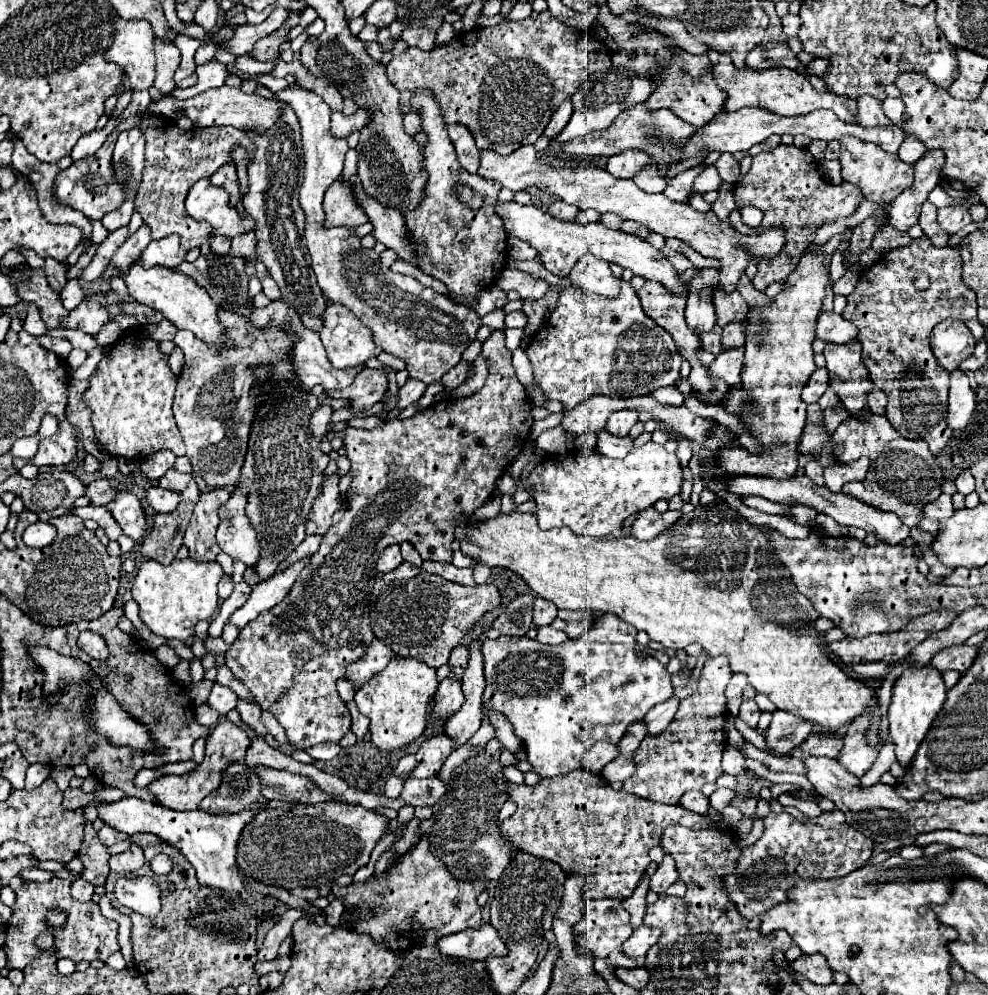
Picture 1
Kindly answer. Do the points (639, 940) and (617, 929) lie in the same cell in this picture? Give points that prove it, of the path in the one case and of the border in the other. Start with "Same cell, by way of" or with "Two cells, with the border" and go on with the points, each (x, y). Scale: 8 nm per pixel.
Two cells, with the border (633, 929), (632, 935), (630, 935), (630, 938), (623, 944), (624, 953), (627, 954), (628, 957), (631, 957), (632, 959), (644, 959)

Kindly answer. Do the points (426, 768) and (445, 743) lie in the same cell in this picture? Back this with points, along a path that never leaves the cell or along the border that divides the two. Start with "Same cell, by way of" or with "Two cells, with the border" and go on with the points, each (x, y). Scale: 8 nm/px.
Same cell, by way of (430, 749)

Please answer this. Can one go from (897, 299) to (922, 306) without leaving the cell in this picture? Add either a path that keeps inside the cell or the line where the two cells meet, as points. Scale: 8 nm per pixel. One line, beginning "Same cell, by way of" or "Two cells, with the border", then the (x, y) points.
Same cell, by way of (908, 307)

